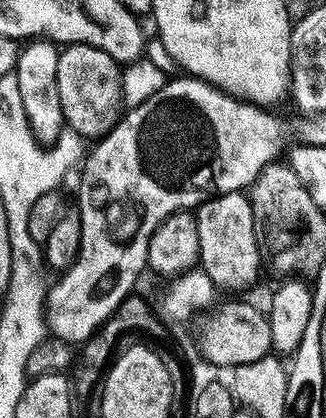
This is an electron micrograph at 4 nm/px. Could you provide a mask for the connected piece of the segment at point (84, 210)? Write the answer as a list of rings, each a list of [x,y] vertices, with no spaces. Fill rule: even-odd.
[[[180,76],[174,80],[166,81],[159,92],[155,92],[143,104],[126,109],[123,117],[116,123],[113,129],[100,139],[93,151],[91,149],[84,155],[83,165],[80,167],[81,183],[77,186],[77,206],[75,212],[81,217],[81,243],[77,259],[72,266],[60,275],[61,278],[56,283],[50,285],[49,292],[45,300],[45,319],[47,330],[52,337],[62,338],[70,344],[83,344],[94,332],[96,332],[107,319],[119,308],[119,304],[130,294],[134,293],[137,277],[147,270],[147,248],[155,228],[160,222],[173,214],[176,210],[192,211],[194,208],[206,202],[209,197],[219,194],[236,194],[244,191],[253,185],[254,180],[261,175],[261,170],[278,157],[281,150],[281,130],[275,119],[265,111],[260,105],[249,100],[242,100],[233,97],[232,94],[215,86],[210,86],[208,82],[203,82],[199,78],[192,76]]]

